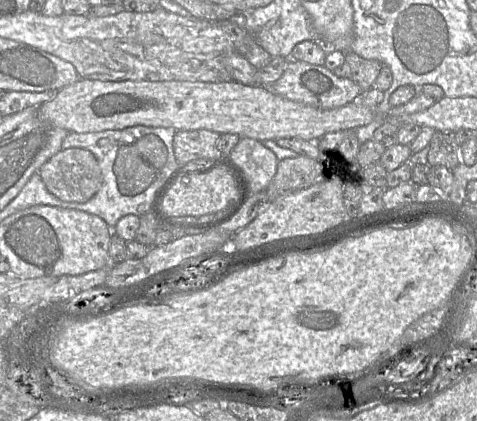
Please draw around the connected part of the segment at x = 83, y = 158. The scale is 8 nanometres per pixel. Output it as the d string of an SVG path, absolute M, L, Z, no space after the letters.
M83 148L60 150L40 167L38 174L47 190L66 202L87 202L96 194L102 184L102 172L96 157L92 152Z

